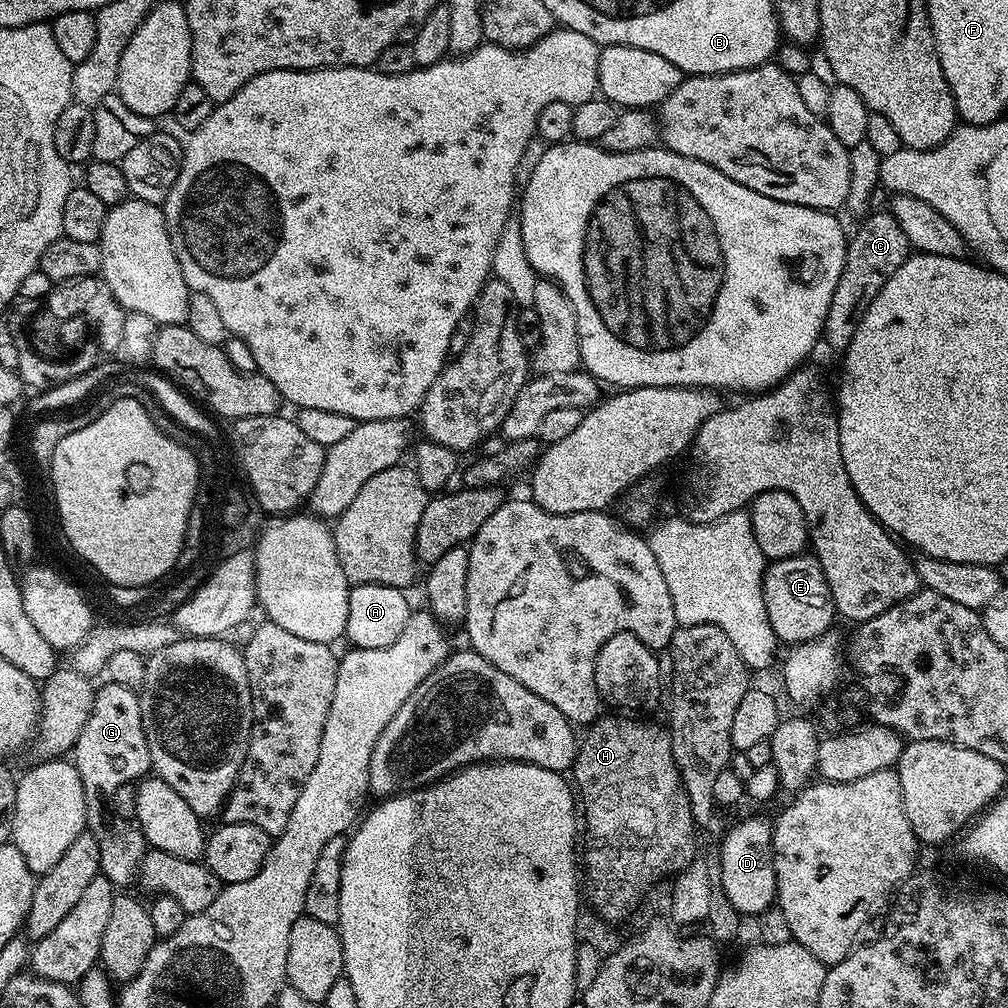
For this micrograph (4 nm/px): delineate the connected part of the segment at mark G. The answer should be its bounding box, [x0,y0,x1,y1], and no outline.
[74,682,152,886]

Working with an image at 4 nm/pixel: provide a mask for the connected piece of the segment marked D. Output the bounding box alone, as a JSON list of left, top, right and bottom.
[720,816,776,916]

